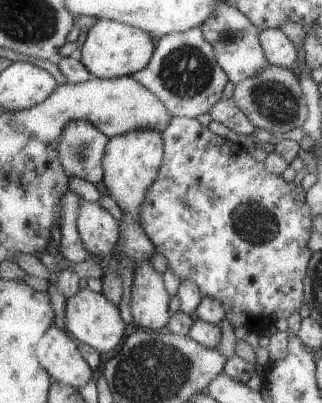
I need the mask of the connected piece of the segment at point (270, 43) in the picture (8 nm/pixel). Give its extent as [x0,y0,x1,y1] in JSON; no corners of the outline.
[259,28,298,70]

